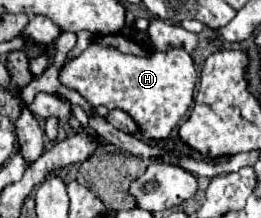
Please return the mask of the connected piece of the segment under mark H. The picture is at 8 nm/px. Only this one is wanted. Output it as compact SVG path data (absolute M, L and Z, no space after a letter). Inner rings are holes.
M92 42L78 58L60 72L60 82L80 92L94 108L104 104L108 110L124 110L134 118L138 130L148 140L164 140L188 112L198 74L192 56L182 46L152 50L150 56L124 54L116 46Z

